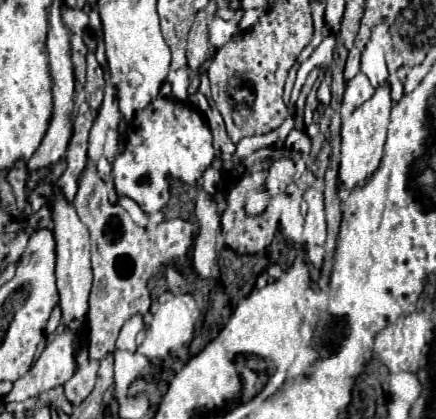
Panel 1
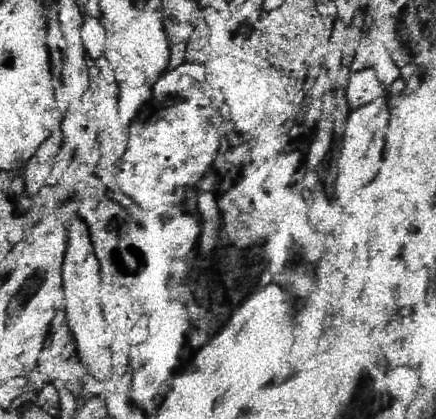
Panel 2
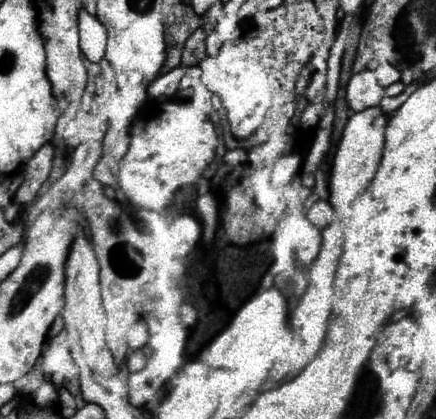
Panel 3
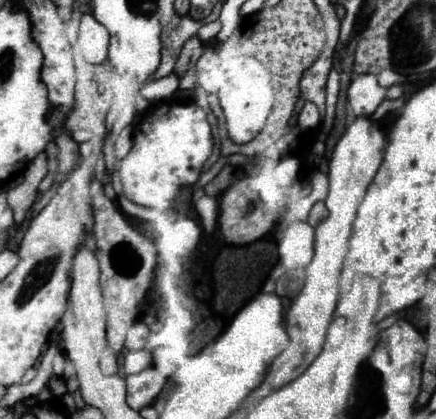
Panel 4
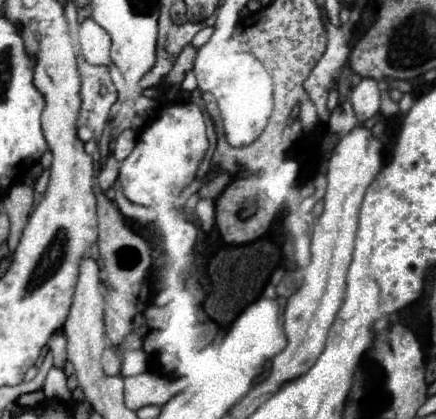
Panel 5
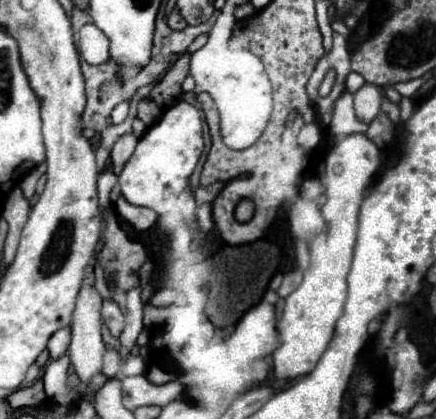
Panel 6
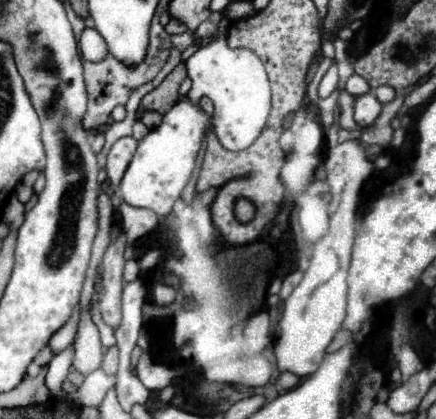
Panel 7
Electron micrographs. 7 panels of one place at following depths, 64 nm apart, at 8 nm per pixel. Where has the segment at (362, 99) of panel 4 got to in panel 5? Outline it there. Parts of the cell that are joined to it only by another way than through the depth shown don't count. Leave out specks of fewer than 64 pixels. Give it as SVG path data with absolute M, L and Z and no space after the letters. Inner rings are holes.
M362 78L362 82L356 88L352 88L350 102L360 122L366 122L368 118L376 116L380 108L380 90L378 90L376 80Z

